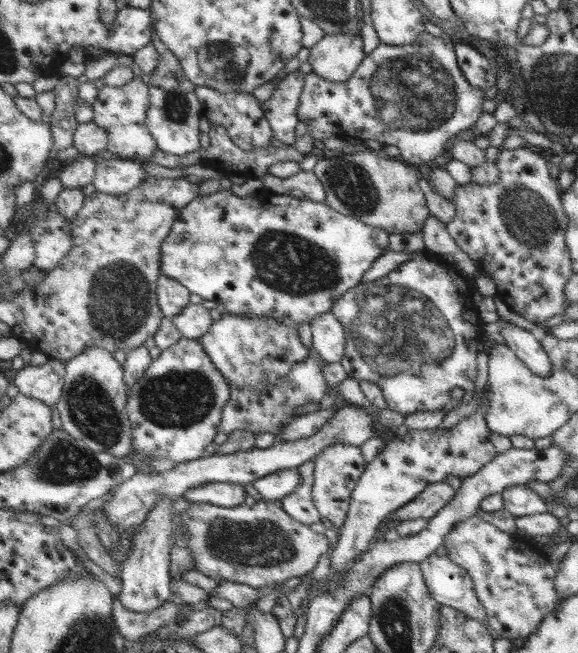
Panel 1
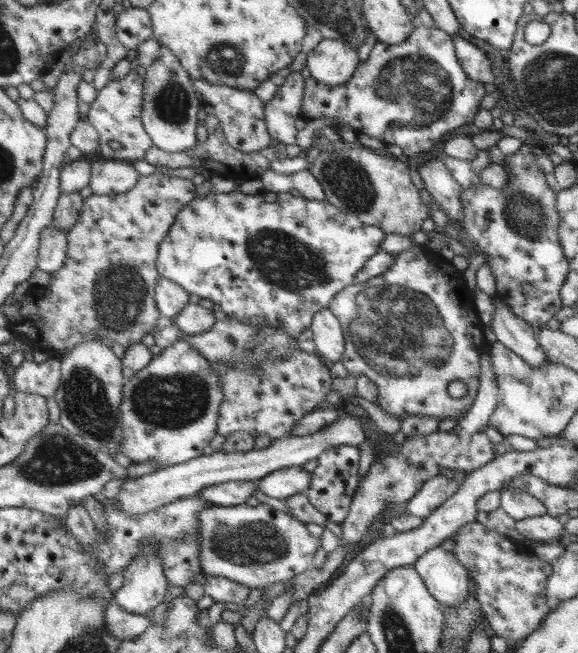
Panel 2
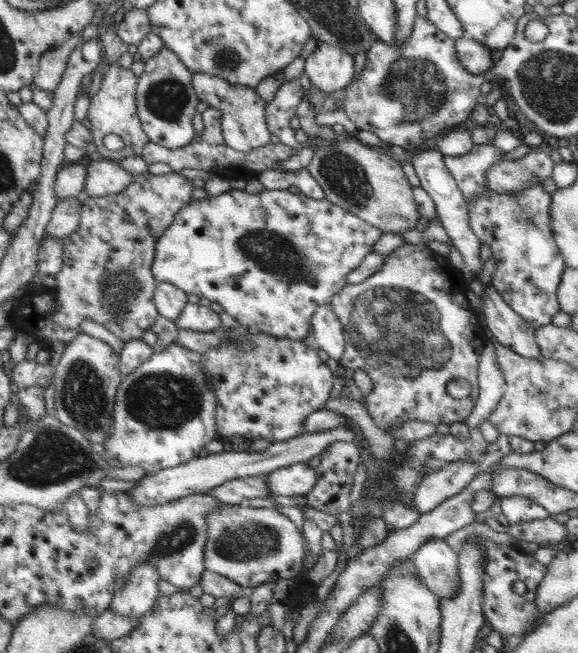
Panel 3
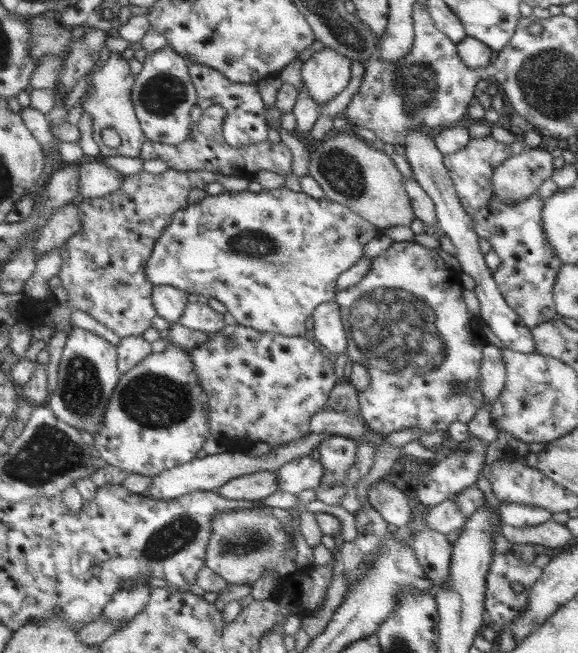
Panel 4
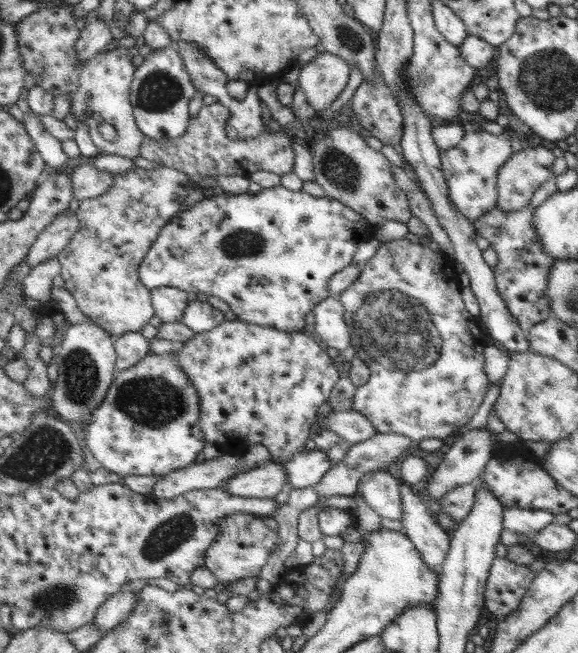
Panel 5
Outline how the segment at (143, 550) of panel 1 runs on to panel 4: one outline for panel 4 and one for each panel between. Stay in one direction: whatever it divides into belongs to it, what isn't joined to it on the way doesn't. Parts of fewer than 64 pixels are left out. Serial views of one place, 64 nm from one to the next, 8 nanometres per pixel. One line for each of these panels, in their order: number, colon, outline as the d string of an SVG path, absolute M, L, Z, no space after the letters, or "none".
2: M145 552L135 558L123 576L125 582L123 588L115 592L115 600L125 612L147 616L155 606L165 602L169 582L155 552Z
3: M137 566L137 570L127 576L127 584L123 588L117 588L109 610L131 620L143 618L161 596L159 580L161 576L153 566Z
4: M137 580L137 588L135 590L117 590L117 594L113 596L113 600L109 602L109 606L105 606L103 618L109 624L123 624L129 622L133 618L137 618L137 614L141 614L145 610L145 606L151 600L151 588L145 584L147 580Z

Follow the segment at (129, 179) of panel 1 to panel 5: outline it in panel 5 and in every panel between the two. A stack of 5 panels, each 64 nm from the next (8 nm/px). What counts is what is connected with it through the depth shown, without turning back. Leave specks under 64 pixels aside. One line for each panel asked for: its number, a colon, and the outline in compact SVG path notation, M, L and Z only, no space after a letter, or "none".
2: M91 160L93 164L93 180L91 180L91 192L99 196L111 196L111 194L127 194L133 190L139 182L139 172L133 164L121 162L121 160Z
3: M87 162L87 182L85 194L89 198L107 198L111 194L121 194L133 184L133 174L123 170L117 162Z
4: M101 158L97 162L79 164L79 170L81 170L81 180L79 180L77 192L83 200L105 198L105 196L117 192L125 178L123 174L119 174L113 168L109 168L107 164L103 164Z
5: M83 162L71 168L73 176L73 200L85 202L103 196L113 186L113 174L101 172L99 168Z

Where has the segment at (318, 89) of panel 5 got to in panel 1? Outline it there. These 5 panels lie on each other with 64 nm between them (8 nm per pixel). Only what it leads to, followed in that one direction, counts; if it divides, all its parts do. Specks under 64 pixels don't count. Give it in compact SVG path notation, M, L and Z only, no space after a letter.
M337 34L337 36L325 36L313 50L309 50L309 64L313 72L317 72L321 78L329 82L349 82L359 66L365 62L363 54L363 40L349 36L349 34Z

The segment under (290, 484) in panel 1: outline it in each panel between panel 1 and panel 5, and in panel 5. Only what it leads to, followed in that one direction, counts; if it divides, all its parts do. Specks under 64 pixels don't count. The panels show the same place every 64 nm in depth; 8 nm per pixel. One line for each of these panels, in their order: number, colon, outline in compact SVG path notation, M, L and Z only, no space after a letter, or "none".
2: M295 466L289 470L277 470L275 474L259 480L261 492L273 498L291 498L297 494L307 494L313 486L313 474L309 474L305 468Z
3: M299 462L295 466L277 470L269 478L273 494L283 494L283 496L307 496L319 482L317 468L311 468L309 462L307 464Z
4: M303 456L303 458L295 458L293 462L285 464L279 470L281 476L281 490L295 494L301 494L303 490L311 490L311 488L319 488L325 480L325 466L321 462L321 456Z
5: M317 446L315 450L301 452L301 456L293 458L293 462L287 464L287 472L291 476L291 486L295 488L315 488L319 486L321 478L329 474L333 468L333 460L321 452Z

